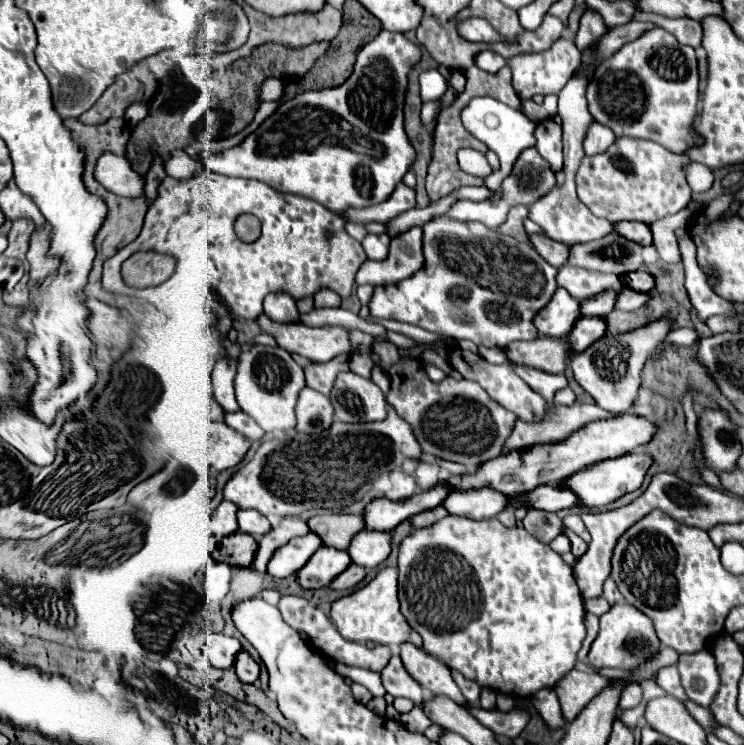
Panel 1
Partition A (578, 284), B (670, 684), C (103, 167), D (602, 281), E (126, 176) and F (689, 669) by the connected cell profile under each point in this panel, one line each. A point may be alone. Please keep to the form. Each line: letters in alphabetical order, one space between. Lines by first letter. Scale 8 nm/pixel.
A D
B
C E
F

